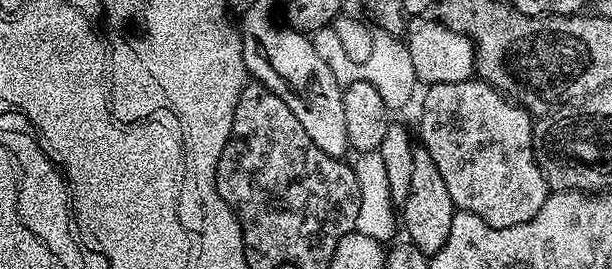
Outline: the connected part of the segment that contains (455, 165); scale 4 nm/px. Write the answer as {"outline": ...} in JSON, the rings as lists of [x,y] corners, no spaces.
{"outline":[[[476,77],[458,83],[434,83],[426,91],[419,143],[431,153],[454,208],[475,213],[492,227],[531,221],[551,194],[533,156],[534,116]]]}

